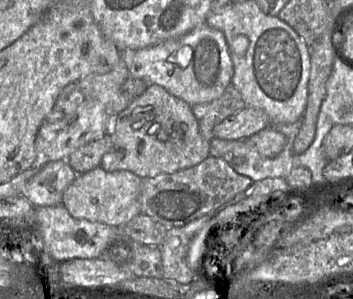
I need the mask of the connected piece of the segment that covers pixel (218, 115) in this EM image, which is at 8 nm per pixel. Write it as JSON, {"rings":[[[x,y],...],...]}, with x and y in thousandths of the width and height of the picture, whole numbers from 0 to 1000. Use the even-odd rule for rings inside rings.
{"rings":[[[654,281],[620,328],[592,344],[541,351],[541,368],[561,405],[569,452],[595,472],[606,425],[694,355],[674,301]]]}

